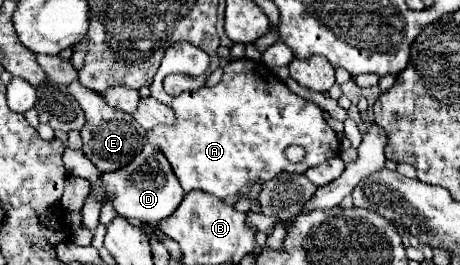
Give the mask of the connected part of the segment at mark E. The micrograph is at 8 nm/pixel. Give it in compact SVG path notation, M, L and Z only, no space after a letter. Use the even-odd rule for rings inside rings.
M78 80L68 86L68 92L78 100L78 104L86 114L86 126L80 132L84 142L82 152L86 154L86 158L90 158L102 172L114 172L130 164L130 160L138 152L138 146L140 146L138 140L144 138L144 130L136 130L132 116L126 112L116 112L114 108L108 108L108 104L104 104L104 98L100 94L84 88Z

